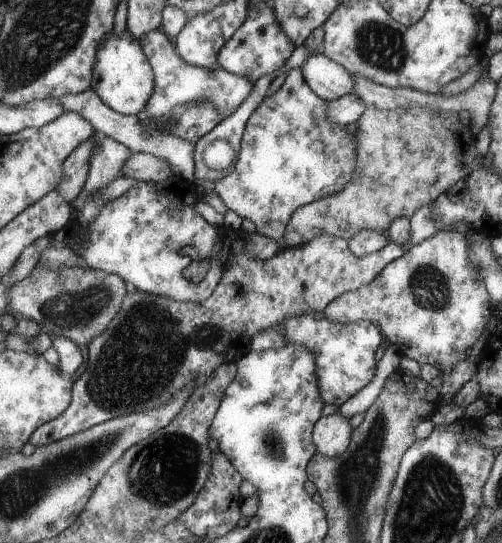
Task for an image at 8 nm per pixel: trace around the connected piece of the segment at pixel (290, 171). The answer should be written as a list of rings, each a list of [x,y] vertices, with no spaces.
[[[301,67],[293,68],[282,86],[267,96],[248,119],[234,170],[214,183],[214,190],[223,200],[227,210],[233,210],[240,218],[252,220],[257,233],[274,239],[280,251],[288,247],[285,230],[294,212],[304,204],[344,190],[356,169],[356,133],[348,132],[344,125],[329,119],[329,102],[314,94],[305,82]]]

